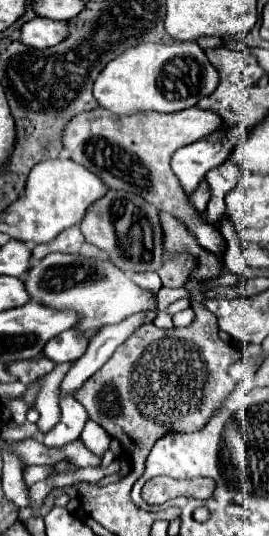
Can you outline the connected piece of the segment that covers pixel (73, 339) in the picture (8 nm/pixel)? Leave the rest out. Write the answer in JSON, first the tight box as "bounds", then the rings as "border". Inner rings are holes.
{"bounds":[42,329,88,363],"border":[[[68,329],[68,331],[60,333],[58,337],[50,339],[50,341],[46,343],[46,347],[44,347],[42,353],[44,353],[50,361],[54,361],[54,363],[76,361],[76,359],[80,359],[80,357],[84,355],[86,345],[88,345],[88,337],[86,337],[86,341],[80,341],[80,339],[76,337],[76,331]]]}

